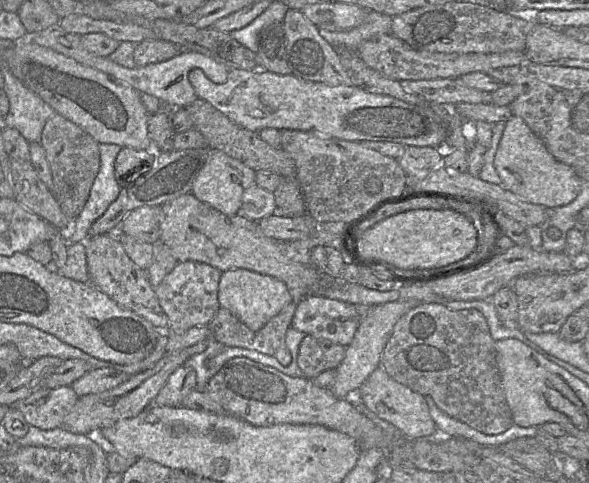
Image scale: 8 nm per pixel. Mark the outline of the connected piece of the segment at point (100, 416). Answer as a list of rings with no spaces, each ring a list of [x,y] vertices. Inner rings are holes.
[[[187,351],[165,353],[153,368],[138,372],[120,385],[100,392],[80,396],[70,412],[65,416],[62,427],[72,433],[86,434],[127,417],[136,416],[149,406],[170,374],[188,360]]]

